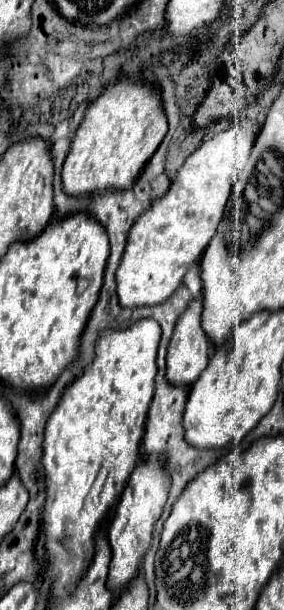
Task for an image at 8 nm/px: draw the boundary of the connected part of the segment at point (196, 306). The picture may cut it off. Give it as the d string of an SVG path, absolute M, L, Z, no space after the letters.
M197 296L189 302L189 306L185 308L185 312L181 314L181 318L175 324L171 342L167 346L167 380L175 386L191 386L199 374L205 370L207 362L209 362L209 354L211 354L211 342L205 336L203 328L201 328L201 314L203 314L203 298Z

